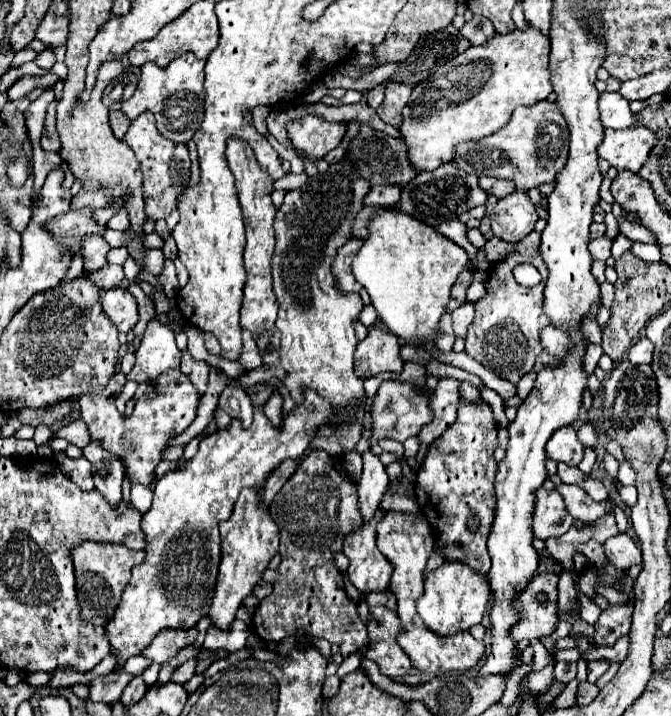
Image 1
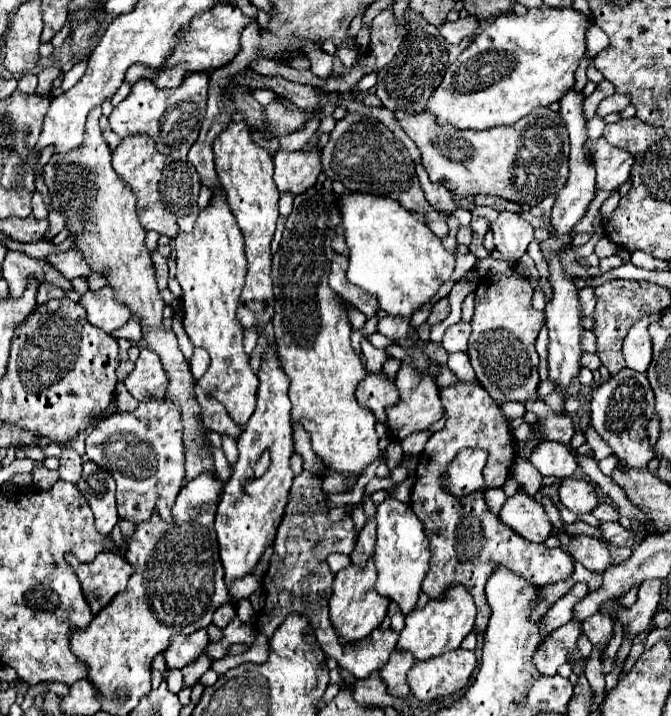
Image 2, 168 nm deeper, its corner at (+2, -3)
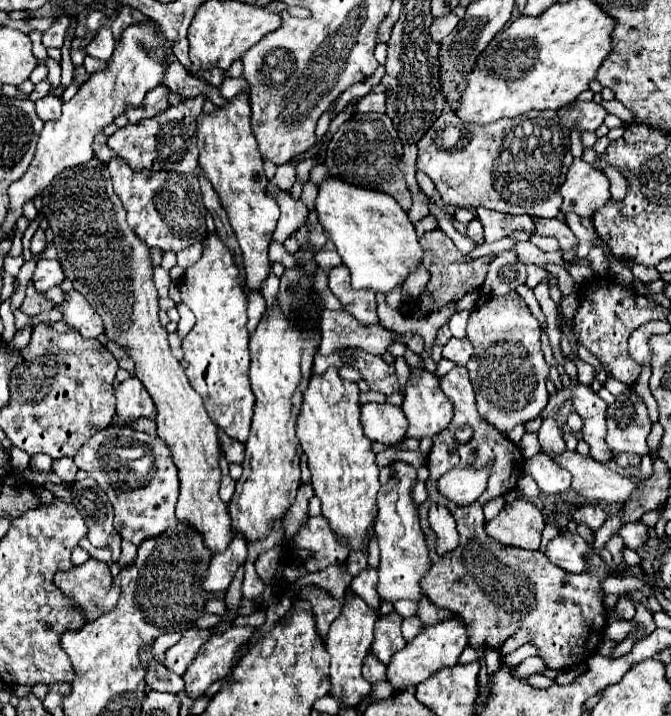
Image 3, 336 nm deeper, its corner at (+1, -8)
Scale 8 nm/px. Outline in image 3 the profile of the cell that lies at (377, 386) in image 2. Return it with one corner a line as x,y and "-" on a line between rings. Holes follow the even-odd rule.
366,404
362,406
364,434
372,442
382,442
392,448
406,440
406,418
400,406
392,404

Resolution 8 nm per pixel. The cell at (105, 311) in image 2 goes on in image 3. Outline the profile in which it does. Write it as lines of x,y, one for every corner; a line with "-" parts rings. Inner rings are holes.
76,290
64,292
64,302
60,304
60,308
62,308
62,320
70,328
78,330
82,338
98,338
104,332
100,316

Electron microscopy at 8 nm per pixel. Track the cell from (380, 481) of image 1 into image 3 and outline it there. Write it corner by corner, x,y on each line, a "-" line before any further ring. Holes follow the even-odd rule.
364,568
356,578
352,578
350,588
356,590
356,594
368,604
374,606
374,610
380,612
380,598
376,592
376,584
378,584
378,572
372,568

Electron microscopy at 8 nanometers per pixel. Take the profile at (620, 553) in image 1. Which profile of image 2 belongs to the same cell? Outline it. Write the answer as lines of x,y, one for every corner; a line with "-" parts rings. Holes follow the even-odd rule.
575,535
569,541
567,551
571,553
571,557
575,561
583,563
583,567
587,567
589,571
605,573
611,567
611,563
613,563
613,557
609,553
609,547
603,541
597,541
595,537

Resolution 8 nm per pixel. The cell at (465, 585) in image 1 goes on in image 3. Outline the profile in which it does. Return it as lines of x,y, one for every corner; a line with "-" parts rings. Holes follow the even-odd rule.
446,620
436,626
426,626
422,630
422,634
418,634
412,642
408,642
408,646
404,650
396,652
390,660
390,664
386,666
386,678
392,686
392,694
404,692
410,684
416,686
416,684
424,682
426,678
430,678
432,674
436,674
442,668
456,666
458,656
462,654
462,650
466,646
468,646
468,634
458,620

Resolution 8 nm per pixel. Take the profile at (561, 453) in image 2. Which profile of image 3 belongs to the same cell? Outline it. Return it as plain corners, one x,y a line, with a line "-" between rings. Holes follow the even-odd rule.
536,454
534,458
526,460
524,472
536,480
542,494
560,494
568,490
572,482
570,472
566,472
546,454

